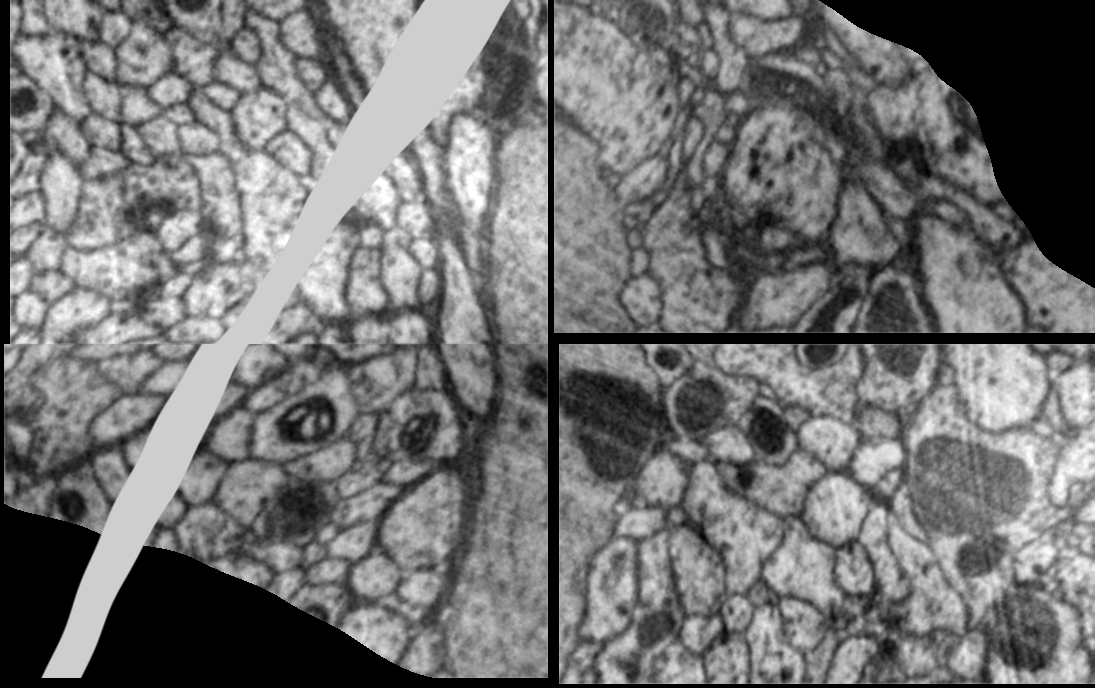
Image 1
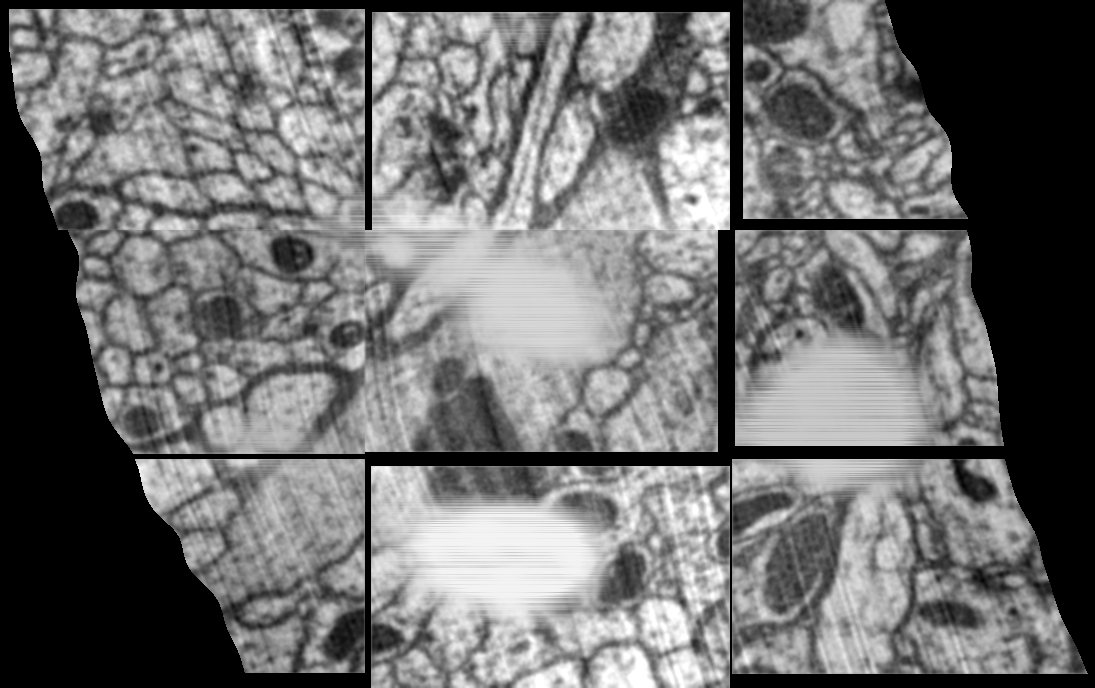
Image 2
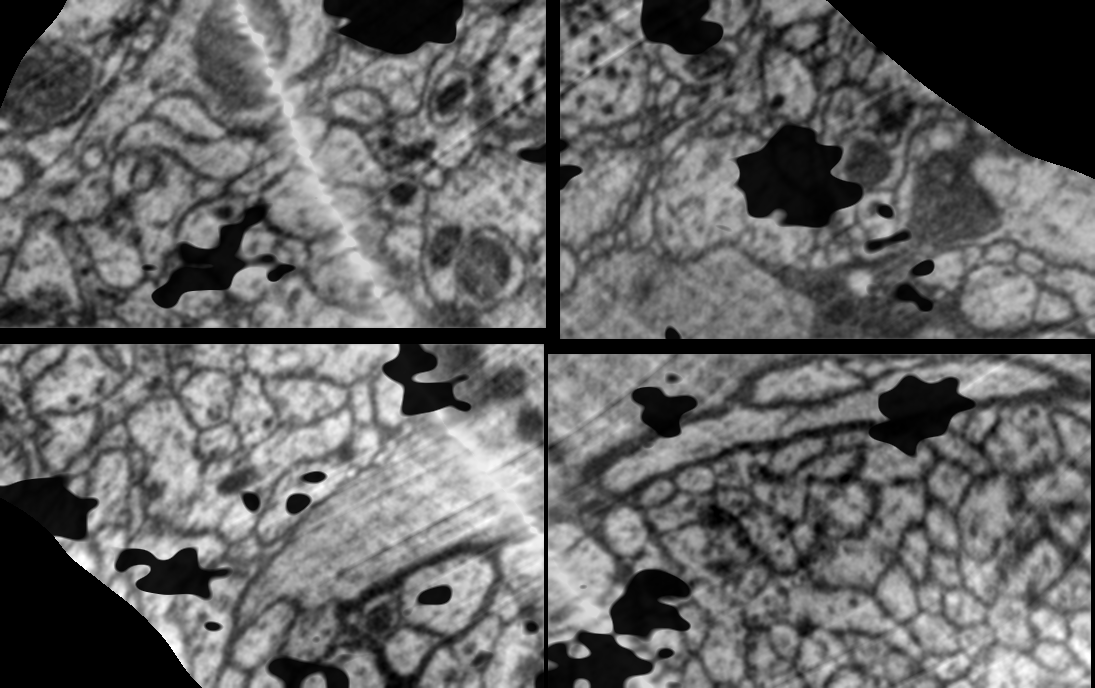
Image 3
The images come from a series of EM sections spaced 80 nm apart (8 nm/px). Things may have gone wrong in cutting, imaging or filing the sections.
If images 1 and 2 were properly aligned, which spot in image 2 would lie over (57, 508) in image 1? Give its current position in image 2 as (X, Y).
(62, 210)

